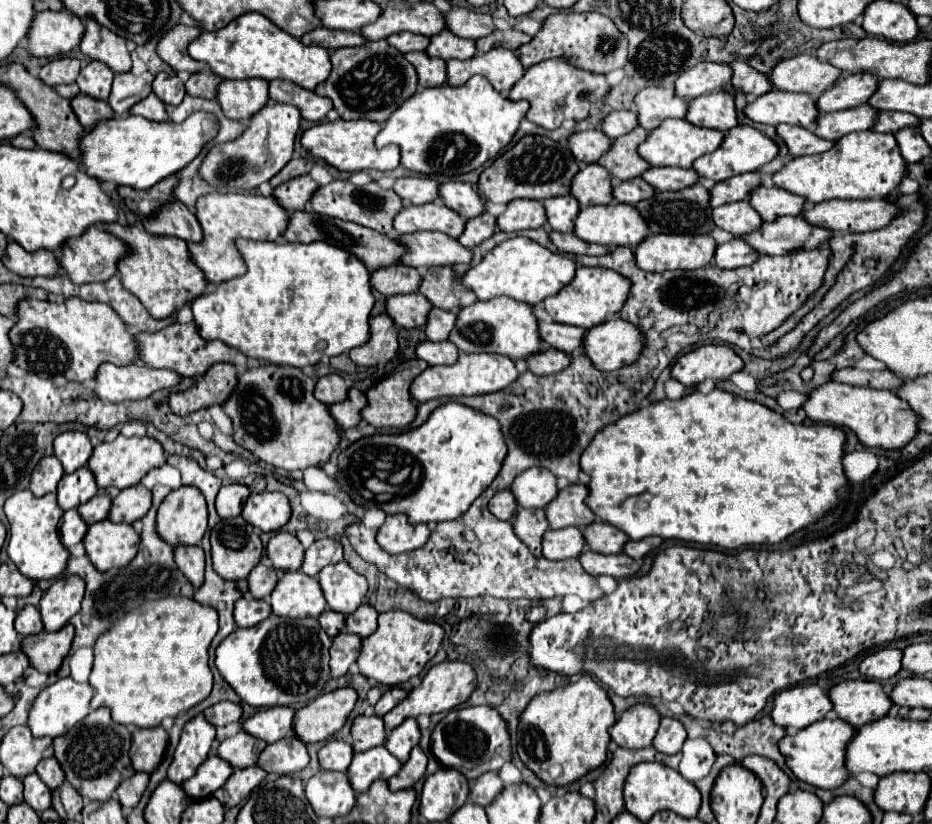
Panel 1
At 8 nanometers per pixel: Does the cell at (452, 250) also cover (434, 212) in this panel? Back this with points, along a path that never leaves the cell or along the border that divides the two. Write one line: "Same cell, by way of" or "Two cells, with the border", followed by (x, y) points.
Two cells, with the border (398, 236), (420, 233), (421, 231), (438, 231), (444, 234), (448, 234), (448, 236), (451, 236), (452, 238), (458, 239)

